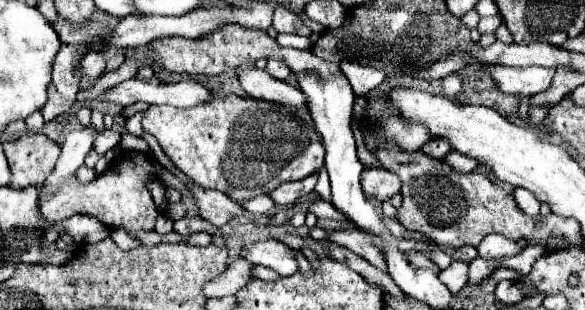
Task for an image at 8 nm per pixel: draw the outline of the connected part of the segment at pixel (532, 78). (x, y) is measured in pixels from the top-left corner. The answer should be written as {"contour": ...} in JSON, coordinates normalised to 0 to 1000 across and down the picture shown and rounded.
{"contour":[[[855,210],[855,216],[831,216],[831,229],[858,300],[882,306],[882,313],[892,313],[892,306],[906,313],[923,294],[933,294],[947,242],[947,223],[923,216],[923,210],[909,210],[909,216]]]}

